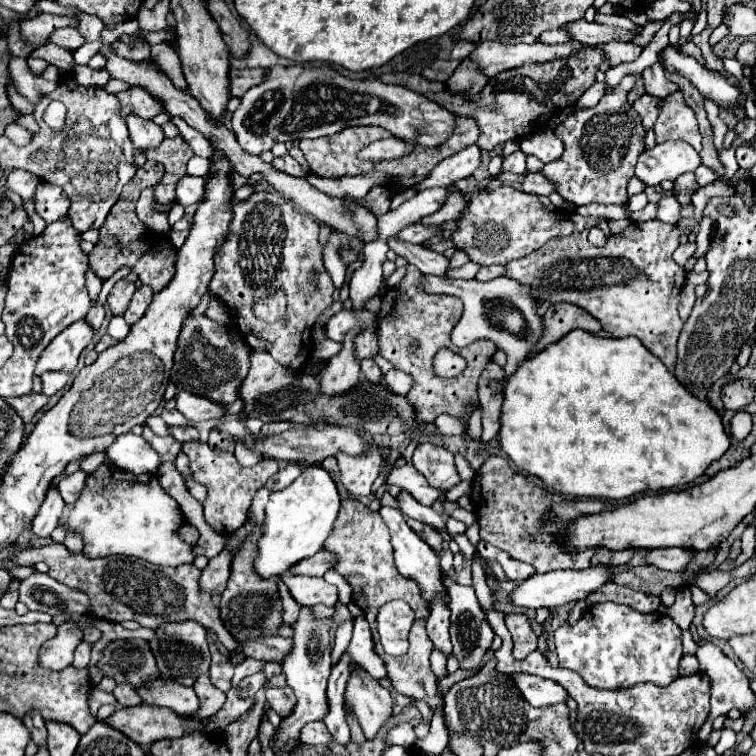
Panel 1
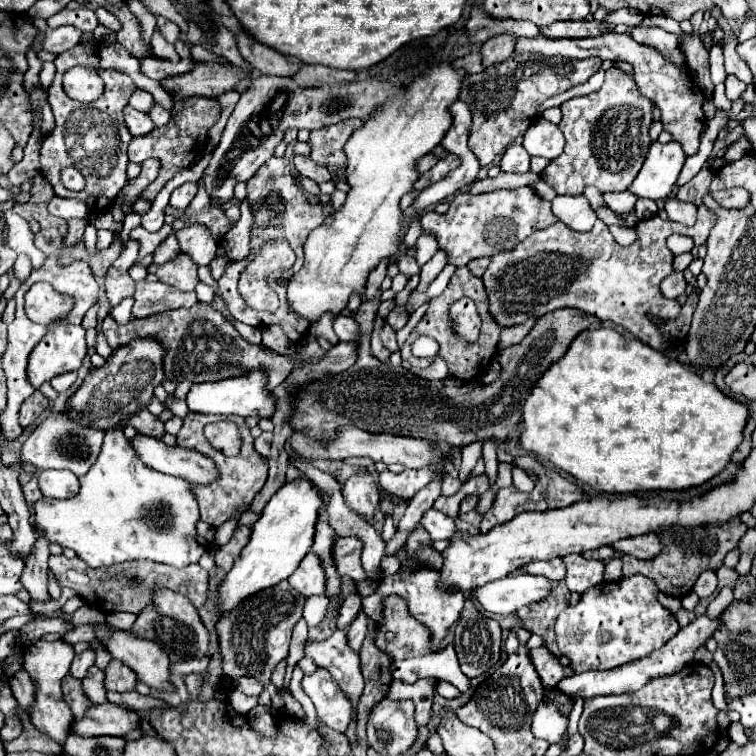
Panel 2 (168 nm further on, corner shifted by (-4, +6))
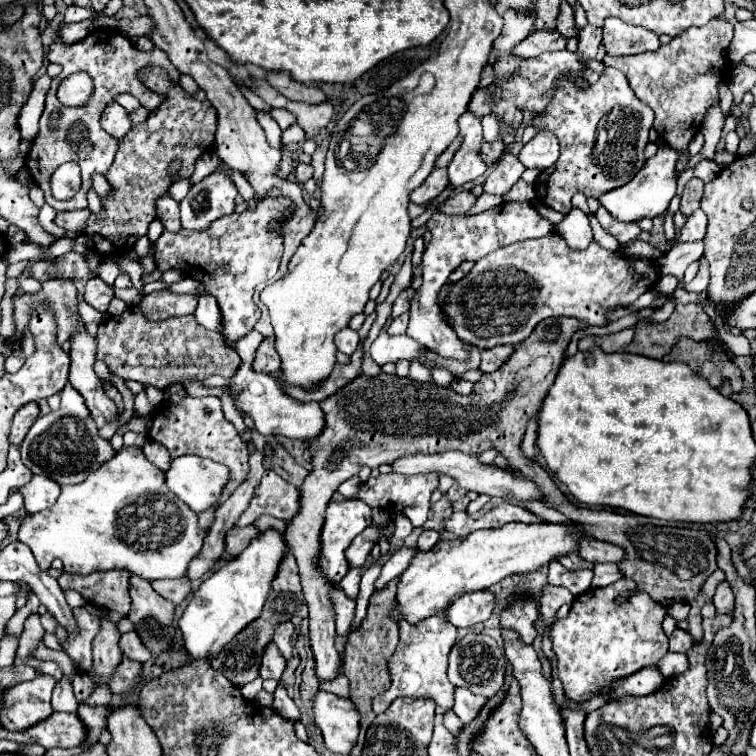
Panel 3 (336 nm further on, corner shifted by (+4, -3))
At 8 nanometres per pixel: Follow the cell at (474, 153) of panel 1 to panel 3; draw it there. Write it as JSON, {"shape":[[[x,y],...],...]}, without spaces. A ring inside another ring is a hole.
{"shape":[[[435,168],[427,180],[411,192],[411,202],[415,204],[427,204],[435,196],[439,196],[447,186],[447,170],[445,168]]]}

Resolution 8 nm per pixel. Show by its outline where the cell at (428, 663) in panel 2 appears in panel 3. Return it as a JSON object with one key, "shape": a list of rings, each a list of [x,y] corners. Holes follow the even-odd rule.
{"shape":[[[455,688],[455,704],[453,710],[461,718],[461,722],[471,722],[477,716],[481,706],[485,704],[485,696],[475,696],[467,688]]]}

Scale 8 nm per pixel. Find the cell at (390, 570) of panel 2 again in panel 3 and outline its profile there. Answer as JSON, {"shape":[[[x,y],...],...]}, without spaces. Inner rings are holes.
{"shape":[[[401,546],[399,550],[395,550],[395,552],[389,556],[389,560],[385,562],[385,566],[383,566],[383,572],[381,572],[381,576],[379,576],[377,590],[385,588],[393,578],[397,578],[397,576],[403,572],[403,568],[407,568],[407,566],[411,564],[409,560],[413,560],[417,552],[419,552],[419,550],[417,550],[417,548],[411,548],[411,546]]]}

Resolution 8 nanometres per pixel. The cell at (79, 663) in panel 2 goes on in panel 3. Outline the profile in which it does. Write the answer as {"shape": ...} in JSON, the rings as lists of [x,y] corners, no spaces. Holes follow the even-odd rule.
{"shape":[[[63,676],[55,690],[53,690],[53,710],[55,712],[77,712],[77,706],[79,702],[75,700],[75,694],[73,694],[73,684],[71,684],[71,678]]]}

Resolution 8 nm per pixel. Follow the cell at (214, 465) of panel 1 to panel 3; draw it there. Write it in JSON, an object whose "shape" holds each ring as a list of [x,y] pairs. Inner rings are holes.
{"shape":[[[187,396],[179,406],[171,406],[171,404],[163,404],[155,414],[153,414],[153,426],[149,436],[157,442],[161,442],[172,459],[182,455],[196,455],[201,458],[211,458],[215,462],[221,462],[229,468],[229,482],[221,492],[221,498],[217,504],[213,504],[211,508],[207,508],[207,512],[199,512],[199,526],[203,530],[209,530],[211,524],[215,522],[215,512],[217,508],[233,494],[233,490],[245,480],[249,466],[247,466],[247,458],[249,458],[249,450],[247,444],[239,438],[235,426],[225,420],[223,410],[221,410],[221,400],[217,396],[207,396],[207,398],[191,398]],[[205,408],[209,408],[211,412],[207,412]]]}

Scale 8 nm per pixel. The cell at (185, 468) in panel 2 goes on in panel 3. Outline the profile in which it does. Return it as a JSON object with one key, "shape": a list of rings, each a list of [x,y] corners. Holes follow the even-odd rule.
{"shape":[[[179,456],[171,460],[165,484],[193,512],[201,512],[219,498],[223,484],[227,484],[227,468],[207,458]]]}

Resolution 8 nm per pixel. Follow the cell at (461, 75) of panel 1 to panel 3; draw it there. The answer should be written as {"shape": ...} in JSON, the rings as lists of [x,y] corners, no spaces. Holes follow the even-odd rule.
{"shape":[[[505,12],[503,14],[503,30],[497,36],[497,40],[493,42],[493,50],[503,54],[503,52],[511,52],[515,44],[519,44],[531,30],[531,16],[523,16],[521,12]]]}

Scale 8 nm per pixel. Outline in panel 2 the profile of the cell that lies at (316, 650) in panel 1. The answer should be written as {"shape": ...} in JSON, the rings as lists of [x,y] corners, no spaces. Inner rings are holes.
{"shape":[[[317,669],[313,675],[303,677],[303,689],[317,709],[317,717],[331,729],[345,733],[353,721],[353,705],[339,685],[331,679],[327,669]]]}

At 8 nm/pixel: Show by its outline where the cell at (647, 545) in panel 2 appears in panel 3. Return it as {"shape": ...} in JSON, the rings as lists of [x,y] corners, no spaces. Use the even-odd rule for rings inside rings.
{"shape":[[[583,538],[579,546],[579,556],[583,556],[589,562],[619,562],[625,556],[625,550],[621,546],[603,542],[603,540],[593,540],[593,538]]]}

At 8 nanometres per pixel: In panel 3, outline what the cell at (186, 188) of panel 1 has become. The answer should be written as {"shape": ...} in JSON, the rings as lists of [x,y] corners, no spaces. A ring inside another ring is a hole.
{"shape":[[[161,196],[157,200],[157,216],[163,222],[165,230],[177,232],[181,228],[181,222],[179,222],[179,202],[175,202],[173,198]]]}

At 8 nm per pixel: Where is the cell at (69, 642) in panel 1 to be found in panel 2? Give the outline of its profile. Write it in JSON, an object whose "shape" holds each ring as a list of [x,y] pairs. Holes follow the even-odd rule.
{"shape":[[[39,639],[35,645],[31,645],[25,651],[25,663],[23,667],[29,671],[33,685],[35,685],[35,703],[29,709],[29,721],[45,735],[49,735],[53,741],[57,741],[61,747],[65,745],[65,739],[71,735],[71,709],[67,707],[63,695],[61,695],[61,681],[69,673],[71,659],[75,657],[73,647],[63,641],[43,641]]]}

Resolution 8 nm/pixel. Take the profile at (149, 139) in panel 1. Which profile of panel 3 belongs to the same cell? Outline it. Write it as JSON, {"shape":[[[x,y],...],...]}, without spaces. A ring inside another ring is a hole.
{"shape":[[[115,102],[105,108],[105,112],[101,116],[101,126],[105,132],[109,132],[111,136],[121,140],[131,130],[131,120],[129,120],[127,110]]]}

